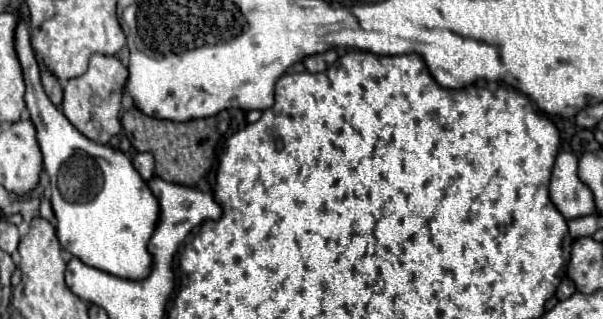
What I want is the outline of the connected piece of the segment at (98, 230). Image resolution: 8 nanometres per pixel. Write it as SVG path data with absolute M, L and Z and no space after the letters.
M20 21L16 29L16 53L26 81L26 107L38 131L44 169L50 175L50 199L58 219L56 233L62 247L82 263L100 271L132 281L144 279L152 269L148 241L160 215L158 199L122 151L84 137L48 99L40 83L38 61L30 47L24 21Z

